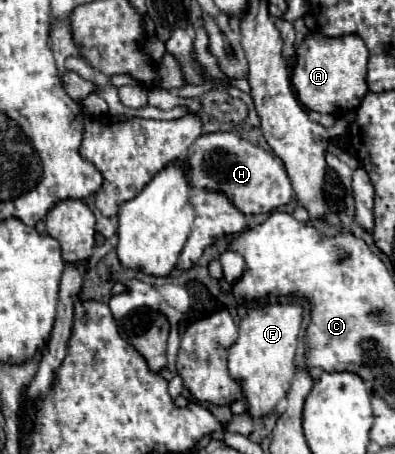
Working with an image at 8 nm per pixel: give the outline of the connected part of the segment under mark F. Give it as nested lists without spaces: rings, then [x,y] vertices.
[[[265,305],[251,309],[239,325],[239,337],[229,349],[229,375],[239,381],[245,401],[245,413],[253,419],[269,415],[277,401],[285,397],[295,375],[295,349],[301,327],[299,305]]]

